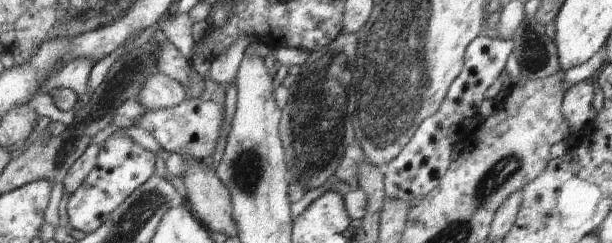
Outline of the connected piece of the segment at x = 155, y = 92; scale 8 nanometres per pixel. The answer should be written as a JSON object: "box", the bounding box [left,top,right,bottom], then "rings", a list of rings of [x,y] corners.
{"box":[136,71,186,110],"rings":[[[158,71],[147,77],[136,99],[150,110],[158,110],[178,106],[186,97],[179,82]]]}

